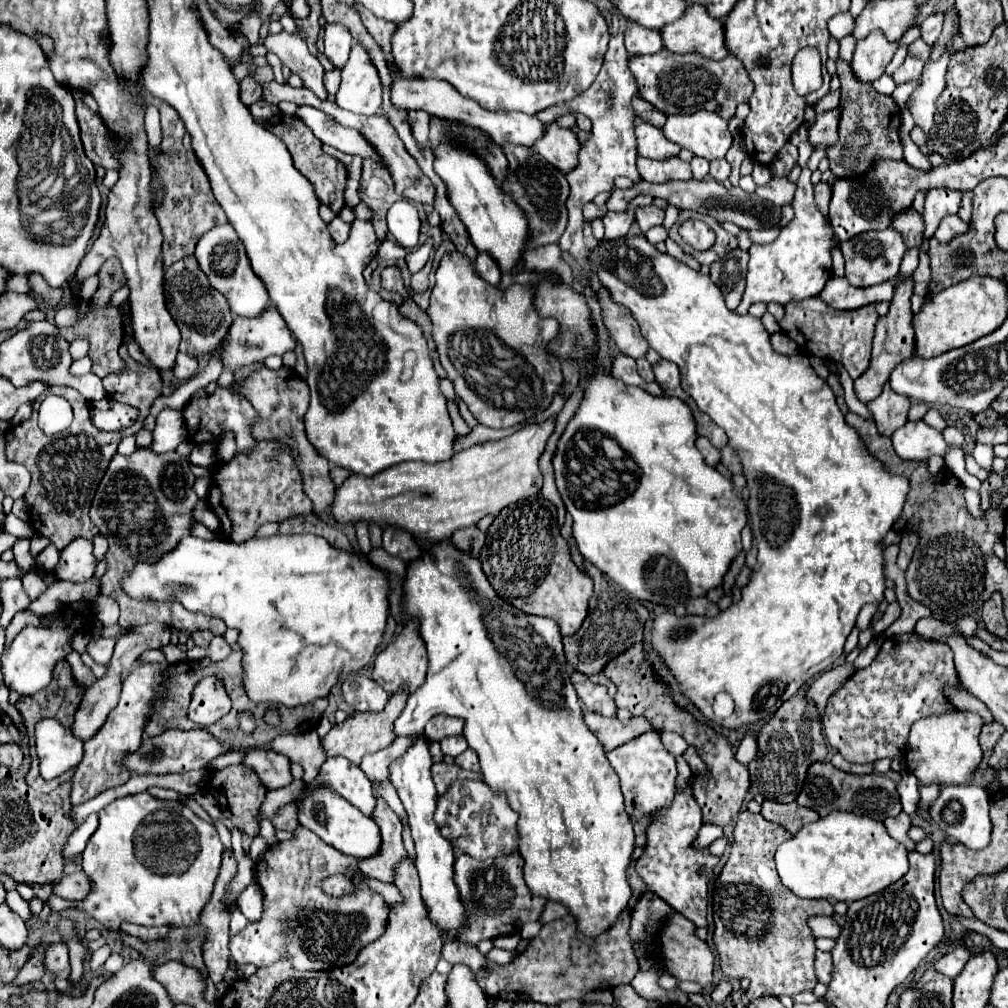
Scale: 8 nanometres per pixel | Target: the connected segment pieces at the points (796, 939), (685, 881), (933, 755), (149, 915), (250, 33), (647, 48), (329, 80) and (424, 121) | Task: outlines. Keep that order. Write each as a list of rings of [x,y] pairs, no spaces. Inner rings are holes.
[[[741,812],[739,820],[733,830],[733,846],[729,860],[721,872],[721,876],[715,882],[713,890],[713,918],[715,918],[715,932],[713,932],[713,944],[721,958],[721,970],[725,978],[741,980],[749,978],[751,986],[747,990],[747,996],[761,998],[761,996],[795,996],[805,990],[813,990],[817,980],[813,958],[815,958],[815,936],[807,924],[811,916],[823,916],[827,912],[833,912],[833,906],[827,900],[803,900],[795,896],[789,888],[783,888],[779,874],[775,872],[775,848],[789,840],[791,834],[769,820],[765,820],[761,814]]]
[[[689,778],[687,788],[675,788],[675,800],[671,802],[671,808],[667,808],[659,820],[651,820],[647,826],[645,852],[635,864],[635,872],[641,876],[647,888],[671,904],[671,908],[675,908],[679,914],[687,916],[695,926],[707,926],[707,884],[713,868],[719,864],[719,856],[711,854],[709,848],[693,846],[701,826],[703,818],[699,804],[693,798]]]
[[[953,712],[939,718],[923,718],[913,724],[909,740],[903,750],[907,770],[917,778],[919,786],[929,784],[967,784],[973,780],[973,774],[983,760],[983,752],[979,748],[979,732],[983,720],[973,712]]]
[[[147,792],[129,794],[113,800],[99,812],[99,828],[89,838],[83,852],[83,872],[91,880],[91,892],[83,900],[59,902],[51,894],[49,902],[53,910],[81,910],[113,932],[121,932],[123,922],[167,928],[199,926],[201,912],[213,894],[213,886],[221,866],[221,854],[223,844],[213,824],[201,820],[181,802],[159,800]]]
[[[257,14],[241,20],[241,32],[249,38],[249,44],[253,44],[253,46],[259,44],[259,28],[261,28],[261,18]]]
[[[631,24],[625,32],[625,48],[629,54],[655,54],[663,48],[663,40],[659,38],[659,30]]]
[[[339,70],[325,72],[323,84],[325,84],[327,92],[329,92],[329,100],[333,100],[333,98],[335,98],[335,92],[337,92],[337,88],[339,88]]]
[[[415,110],[415,112],[409,112],[409,124],[413,128],[413,136],[417,140],[419,146],[427,146],[429,144],[429,116],[427,112],[423,110]]]

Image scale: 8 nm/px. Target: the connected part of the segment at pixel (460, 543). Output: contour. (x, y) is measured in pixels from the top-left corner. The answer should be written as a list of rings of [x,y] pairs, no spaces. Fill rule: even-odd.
[[[469,526],[469,528],[463,528],[459,532],[453,534],[453,542],[459,550],[467,552],[467,550],[481,550],[483,546],[483,532],[477,530],[477,526]]]

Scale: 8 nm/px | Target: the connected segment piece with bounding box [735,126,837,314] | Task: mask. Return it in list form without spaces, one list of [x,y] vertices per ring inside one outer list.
[[[801,126],[795,132],[795,136],[791,136],[791,142],[799,150],[799,166],[803,168],[797,180],[797,192],[793,198],[795,216],[789,222],[789,226],[783,228],[783,232],[773,244],[749,248],[747,288],[745,288],[741,304],[735,308],[737,314],[747,314],[747,308],[755,302],[787,304],[793,300],[805,300],[805,298],[817,296],[823,290],[825,282],[831,278],[831,252],[837,246],[837,238],[831,232],[831,224],[827,222],[827,218],[819,212],[815,204],[811,170],[805,166],[811,154],[811,146],[807,140],[807,126]]]

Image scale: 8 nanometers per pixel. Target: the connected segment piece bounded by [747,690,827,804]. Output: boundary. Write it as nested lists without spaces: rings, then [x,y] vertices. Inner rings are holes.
[[[799,690],[791,700],[787,700],[775,714],[771,722],[767,722],[759,732],[759,752],[755,762],[751,762],[749,774],[751,774],[751,792],[763,794],[769,800],[775,802],[795,802],[807,768],[823,760],[827,756],[827,746],[823,742],[823,730],[817,722],[817,708],[815,704],[805,700],[805,690]]]

